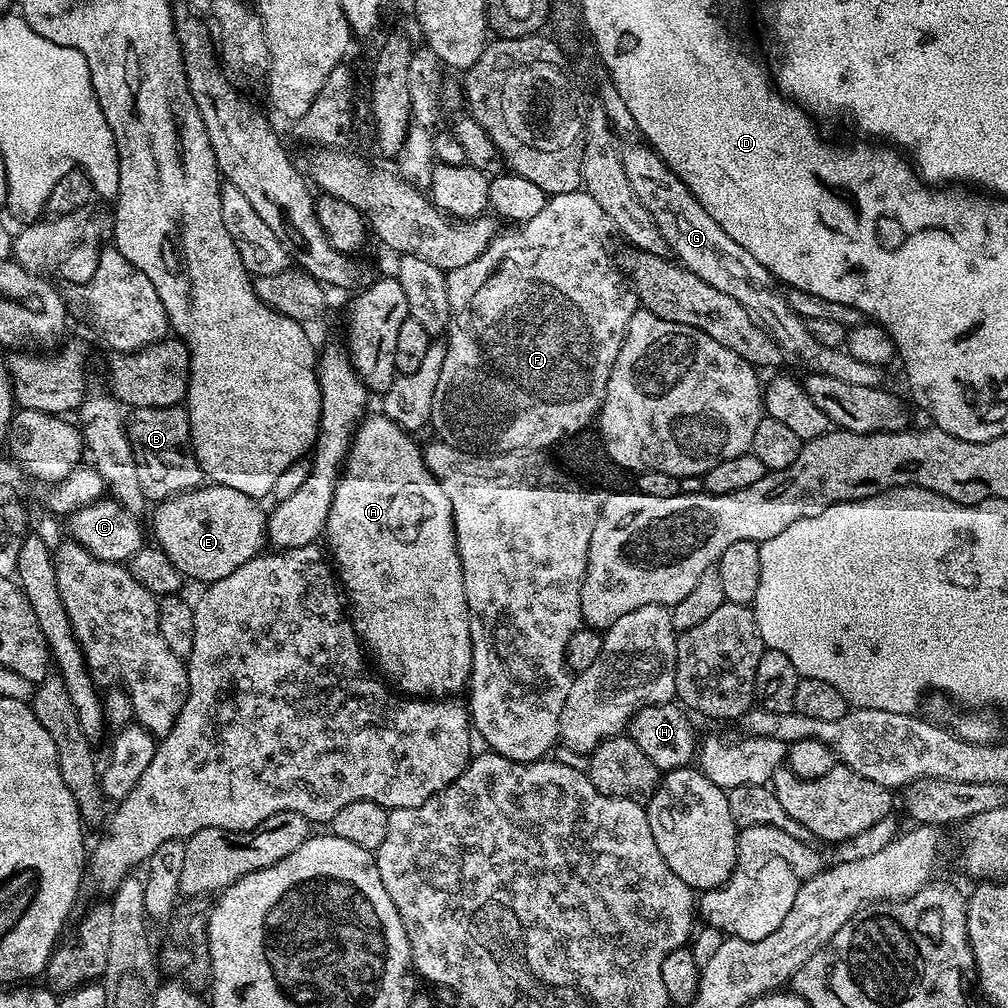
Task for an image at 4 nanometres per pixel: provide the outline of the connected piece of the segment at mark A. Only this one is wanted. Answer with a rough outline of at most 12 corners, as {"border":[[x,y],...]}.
{"border":[[386,415],[324,536],[367,651],[412,698],[472,674],[450,498]]}

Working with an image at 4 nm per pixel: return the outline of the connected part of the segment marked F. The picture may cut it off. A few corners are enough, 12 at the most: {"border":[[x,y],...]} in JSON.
{"border":[[583,190],[454,276],[430,428],[548,450],[638,310]]}

